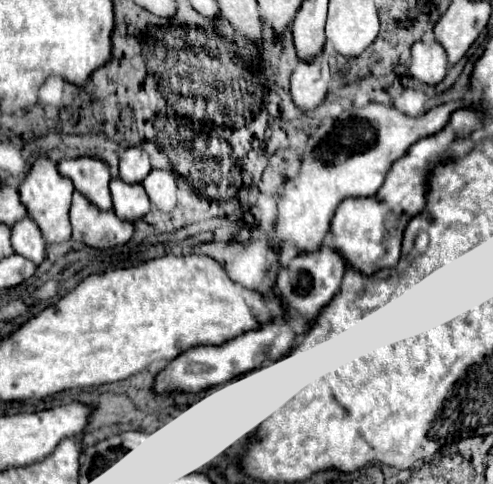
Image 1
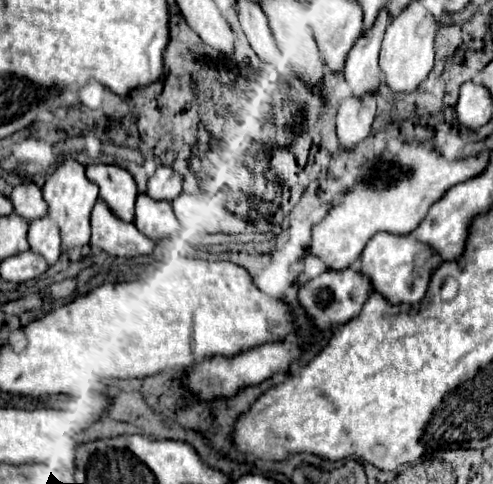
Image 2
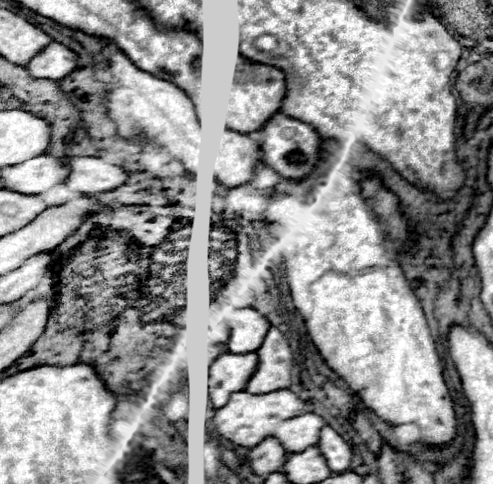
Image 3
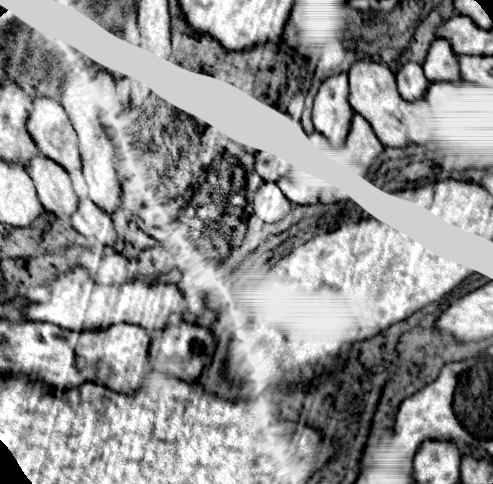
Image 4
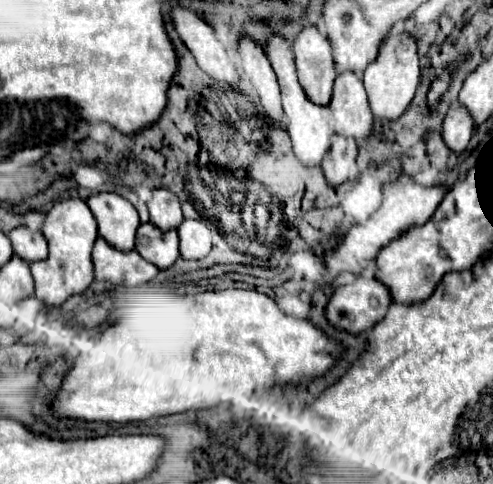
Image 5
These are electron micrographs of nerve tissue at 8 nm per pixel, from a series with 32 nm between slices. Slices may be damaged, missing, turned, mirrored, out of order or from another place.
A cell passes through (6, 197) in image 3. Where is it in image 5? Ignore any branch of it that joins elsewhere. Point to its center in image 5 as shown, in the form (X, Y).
(314, 59)

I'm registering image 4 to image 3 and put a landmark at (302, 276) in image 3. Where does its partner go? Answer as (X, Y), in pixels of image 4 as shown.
(308, 260)

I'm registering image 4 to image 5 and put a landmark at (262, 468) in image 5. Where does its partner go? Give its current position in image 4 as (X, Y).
(362, 426)

